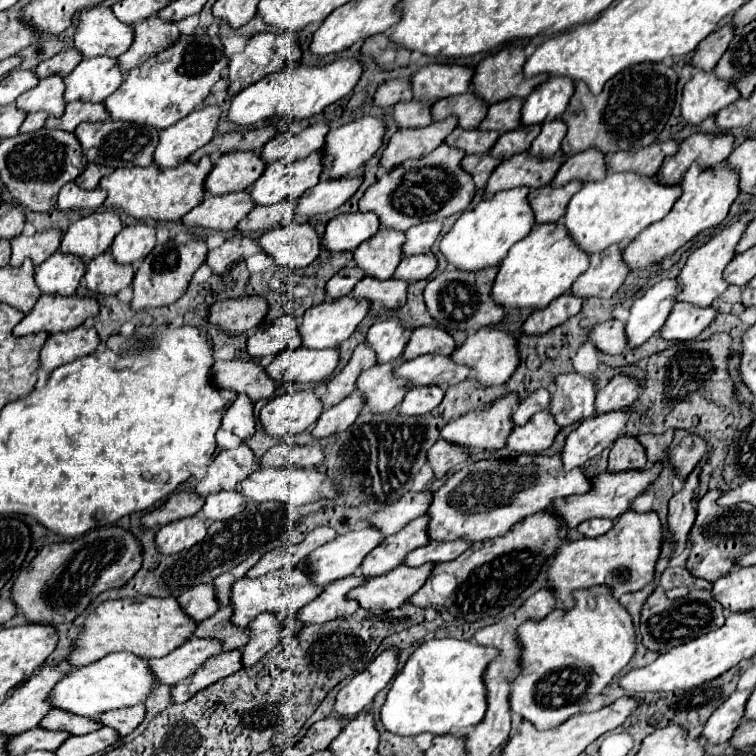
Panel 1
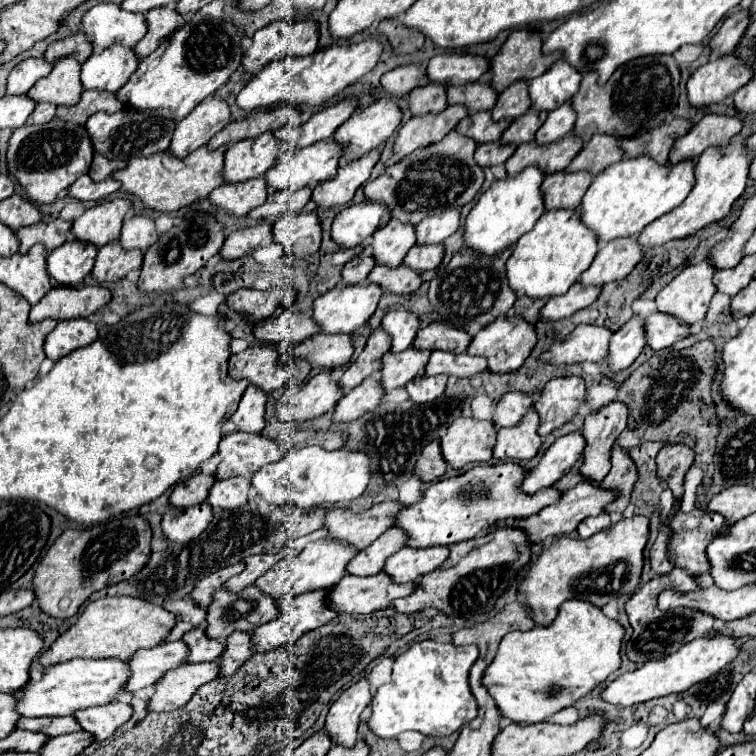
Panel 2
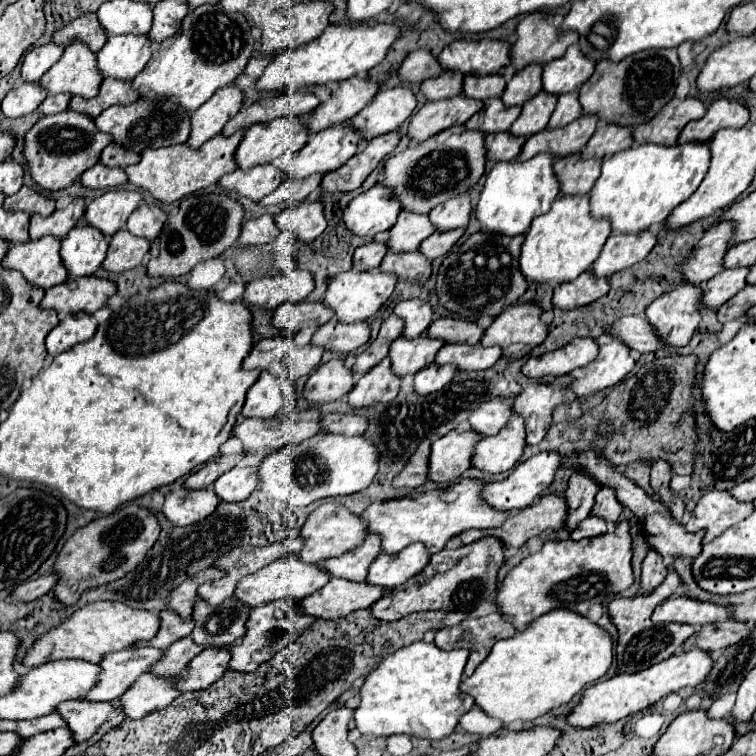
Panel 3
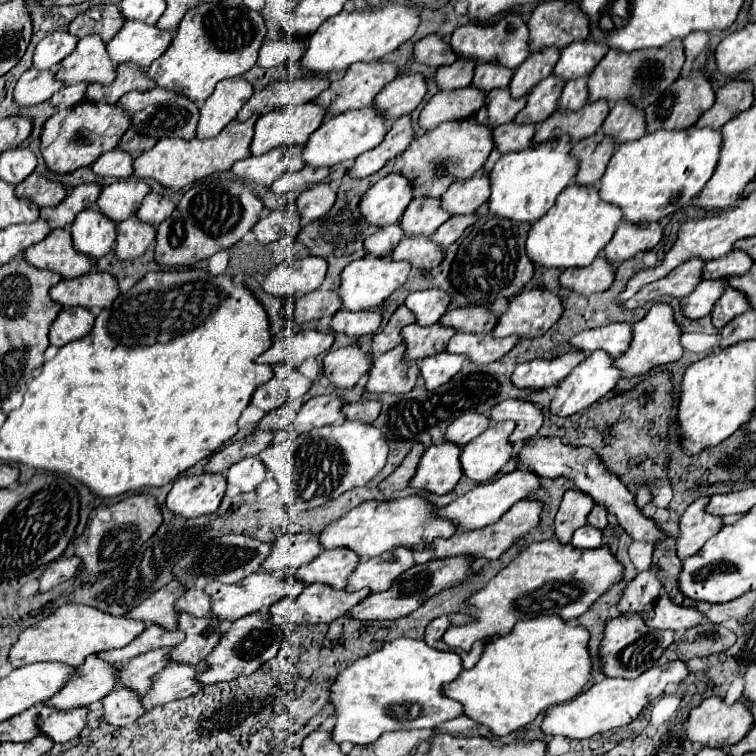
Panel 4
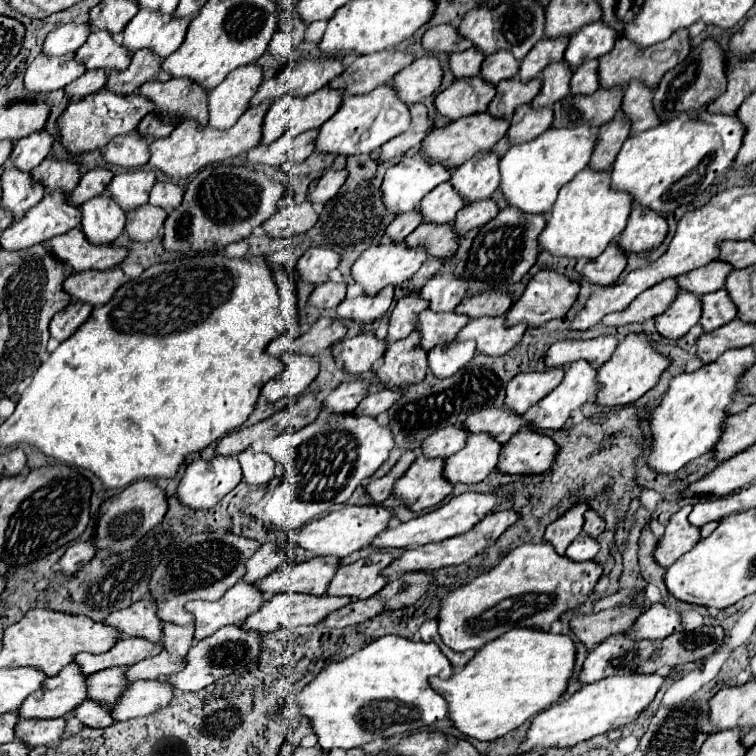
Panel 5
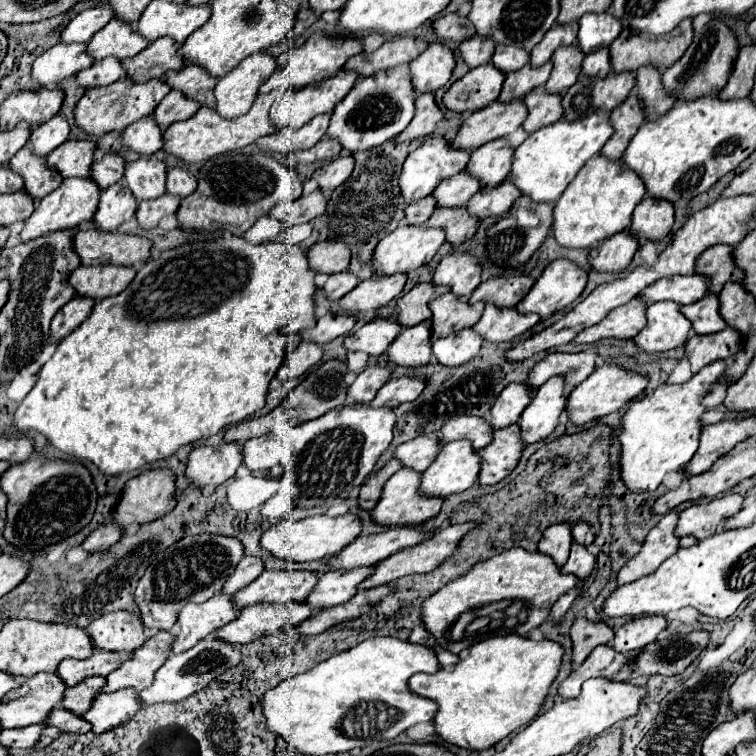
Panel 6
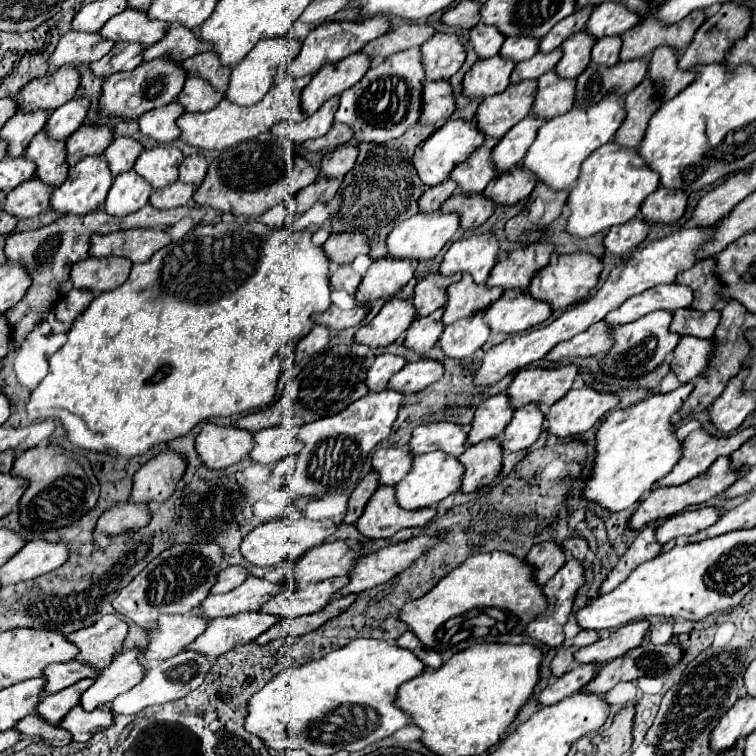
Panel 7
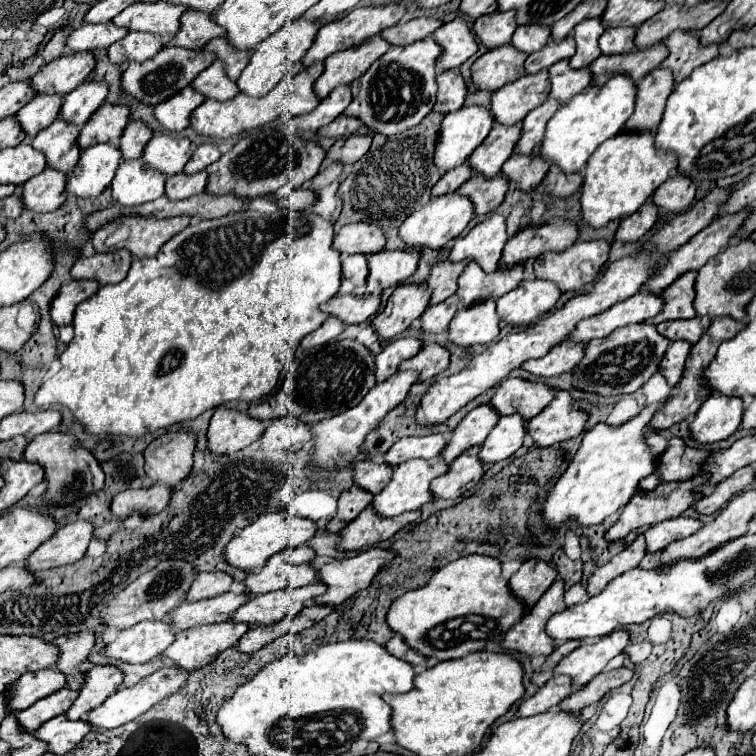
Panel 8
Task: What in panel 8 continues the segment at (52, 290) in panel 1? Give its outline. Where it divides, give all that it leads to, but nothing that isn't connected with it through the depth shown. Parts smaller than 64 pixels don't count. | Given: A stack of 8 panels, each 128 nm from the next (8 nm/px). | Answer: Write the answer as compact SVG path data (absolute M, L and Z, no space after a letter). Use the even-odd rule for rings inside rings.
M142 158L122 160L116 170L116 176L112 180L112 196L114 196L114 202L118 202L122 206L138 206L138 204L164 196L164 184L166 184L166 176L160 170L144 164Z

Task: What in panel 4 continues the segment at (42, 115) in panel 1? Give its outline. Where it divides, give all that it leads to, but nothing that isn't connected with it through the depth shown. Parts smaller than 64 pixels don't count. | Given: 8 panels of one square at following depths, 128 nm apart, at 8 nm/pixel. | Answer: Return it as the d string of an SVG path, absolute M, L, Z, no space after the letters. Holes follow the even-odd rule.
M88 82L82 84L72 84L72 86L64 86L60 88L60 92L56 92L50 102L56 106L56 108L70 108L70 106L76 106L80 104L84 98L86 98L86 88L88 88Z

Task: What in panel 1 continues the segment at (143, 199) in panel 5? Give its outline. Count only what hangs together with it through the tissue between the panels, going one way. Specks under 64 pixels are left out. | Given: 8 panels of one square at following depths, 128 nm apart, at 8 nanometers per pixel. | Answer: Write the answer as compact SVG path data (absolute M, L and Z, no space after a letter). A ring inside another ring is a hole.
M102 210L92 212L78 222L74 222L64 238L62 238L62 252L78 254L86 262L96 258L98 254L106 252L114 240L114 236L122 230L122 222L118 212Z

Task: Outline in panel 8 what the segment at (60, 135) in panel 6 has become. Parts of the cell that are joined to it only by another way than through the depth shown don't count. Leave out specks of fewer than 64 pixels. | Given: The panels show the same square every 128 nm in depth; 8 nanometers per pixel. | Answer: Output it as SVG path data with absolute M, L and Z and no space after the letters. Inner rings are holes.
M86 80L74 92L64 96L60 118L68 120L76 126L84 126L88 122L88 118L92 116L92 112L96 112L98 106L104 102L106 94L108 94L106 82Z

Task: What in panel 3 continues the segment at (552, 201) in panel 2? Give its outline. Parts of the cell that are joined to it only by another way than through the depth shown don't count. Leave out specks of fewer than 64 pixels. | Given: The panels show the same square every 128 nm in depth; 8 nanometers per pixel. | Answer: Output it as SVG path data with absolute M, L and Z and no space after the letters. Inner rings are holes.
M582 152L558 158L554 164L562 194L588 194L600 176L602 160L584 160Z

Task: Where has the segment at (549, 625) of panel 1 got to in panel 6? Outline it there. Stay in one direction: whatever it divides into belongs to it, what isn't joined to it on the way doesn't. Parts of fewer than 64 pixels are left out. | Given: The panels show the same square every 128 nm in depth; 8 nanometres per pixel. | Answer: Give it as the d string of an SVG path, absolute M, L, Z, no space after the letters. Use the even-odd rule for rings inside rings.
M516 634L494 636L472 644L468 648L468 654L460 656L460 662L454 664L450 670L440 668L434 674L414 674L408 680L408 688L416 696L424 696L438 704L438 710L434 714L434 728L444 742L464 750L486 750L498 744L508 734L512 734L516 728L526 726L536 716L550 684L558 674L562 656L564 648L550 640L534 642L528 638L520 638Z

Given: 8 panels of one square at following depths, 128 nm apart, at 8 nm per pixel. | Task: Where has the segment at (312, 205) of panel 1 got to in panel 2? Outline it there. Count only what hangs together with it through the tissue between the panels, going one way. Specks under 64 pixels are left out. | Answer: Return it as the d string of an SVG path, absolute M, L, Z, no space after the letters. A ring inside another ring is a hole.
M374 148L362 158L342 164L334 178L316 184L312 192L312 200L318 206L326 206L326 208L336 204L348 204L354 198L354 192L370 178L370 170L380 160L380 152L382 152L380 148Z

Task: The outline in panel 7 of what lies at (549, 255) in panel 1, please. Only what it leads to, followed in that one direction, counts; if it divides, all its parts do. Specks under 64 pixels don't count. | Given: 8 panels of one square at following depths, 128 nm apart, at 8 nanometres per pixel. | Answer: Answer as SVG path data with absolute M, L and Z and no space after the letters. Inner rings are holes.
M608 142L592 152L584 164L582 172L570 190L568 206L568 232L578 238L588 238L616 224L632 220L640 212L640 204L648 194L660 186L660 176L650 170L650 166L638 156L638 148L624 148L616 142Z

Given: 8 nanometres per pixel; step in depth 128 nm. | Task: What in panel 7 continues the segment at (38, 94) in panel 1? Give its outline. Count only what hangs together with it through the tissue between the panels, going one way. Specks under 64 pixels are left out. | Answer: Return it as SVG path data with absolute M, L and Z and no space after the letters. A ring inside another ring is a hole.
M126 8L118 16L112 16L102 26L100 32L104 34L104 38L114 40L114 42L130 42L132 40L132 42L142 42L142 44L150 46L164 38L166 28L168 28L168 24L164 24L160 20L152 20L148 16L148 12Z

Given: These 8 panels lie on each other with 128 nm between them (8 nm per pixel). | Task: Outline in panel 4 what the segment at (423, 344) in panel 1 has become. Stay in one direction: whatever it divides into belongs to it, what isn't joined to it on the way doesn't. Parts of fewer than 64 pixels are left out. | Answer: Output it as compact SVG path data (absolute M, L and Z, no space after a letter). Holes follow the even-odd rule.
M464 306L464 308L454 308L448 310L442 318L440 324L444 326L452 326L460 332L490 332L494 330L498 318L496 314L492 314L492 310L488 306Z

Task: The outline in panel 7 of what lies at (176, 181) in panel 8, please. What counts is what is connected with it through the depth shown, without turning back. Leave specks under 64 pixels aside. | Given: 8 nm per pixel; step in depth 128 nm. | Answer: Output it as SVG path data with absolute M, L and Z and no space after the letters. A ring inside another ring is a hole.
M178 180L178 182L170 184L170 186L154 190L154 194L150 196L150 204L160 208L160 210L178 208L178 206L188 204L188 200L192 200L194 192L196 192L194 184L184 184L184 182Z

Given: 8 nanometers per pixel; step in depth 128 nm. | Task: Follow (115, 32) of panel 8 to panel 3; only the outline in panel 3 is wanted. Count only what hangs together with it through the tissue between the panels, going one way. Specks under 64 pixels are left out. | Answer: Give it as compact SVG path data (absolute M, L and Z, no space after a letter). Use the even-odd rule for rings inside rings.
M24 82L22 86L10 90L2 100L2 112L6 118L20 118L34 112L48 92L40 86L40 82Z

